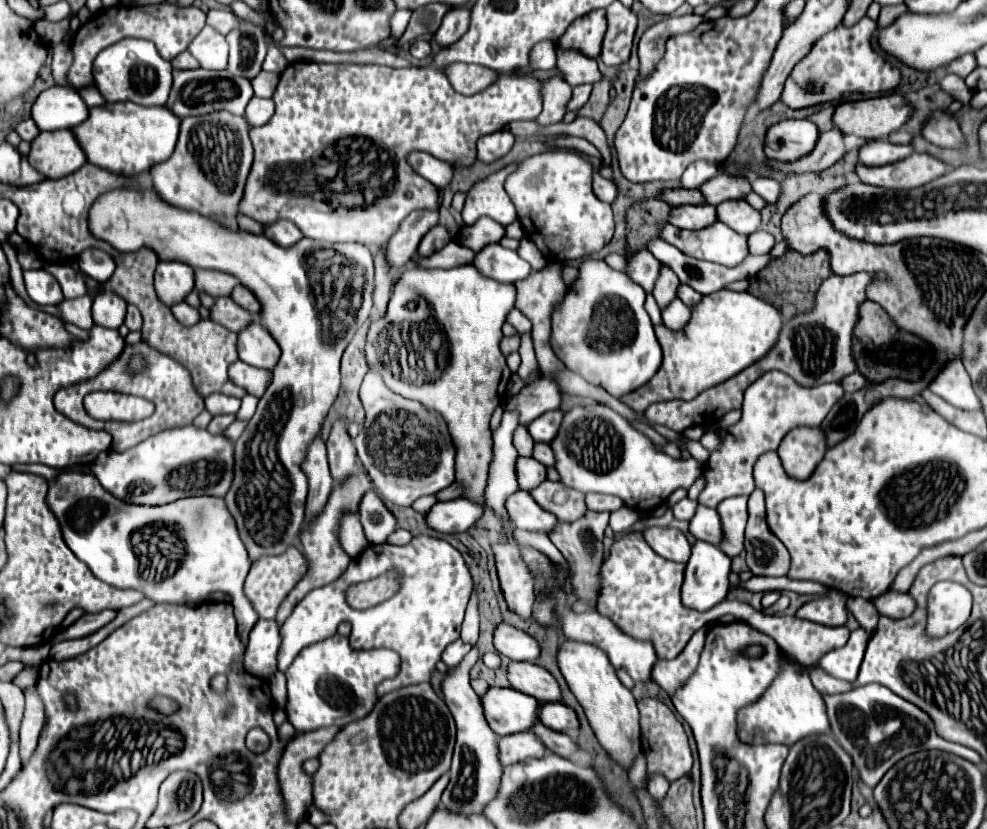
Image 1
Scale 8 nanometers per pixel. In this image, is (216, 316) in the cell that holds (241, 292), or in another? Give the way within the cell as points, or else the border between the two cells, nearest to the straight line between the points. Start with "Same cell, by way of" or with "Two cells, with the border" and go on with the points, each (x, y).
Two cells, with the border (230, 296), (241, 308), (250, 312), (255, 318)

